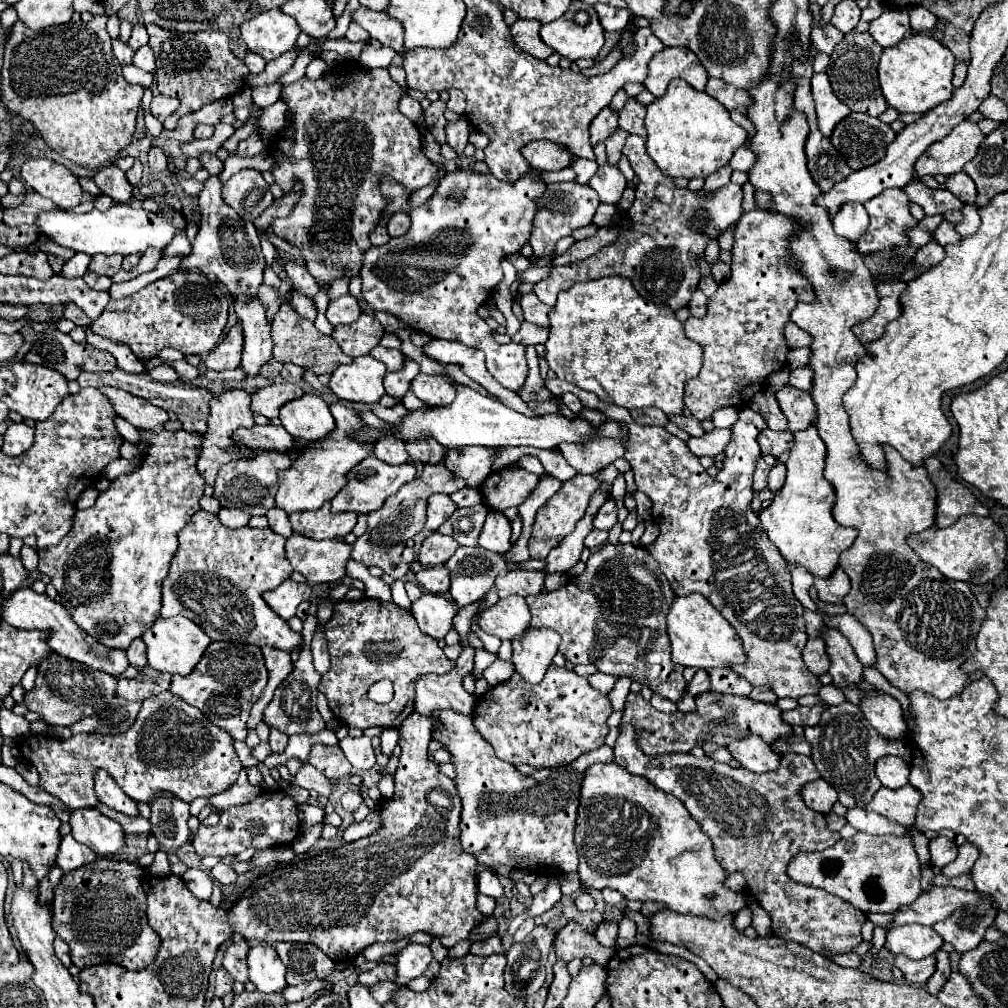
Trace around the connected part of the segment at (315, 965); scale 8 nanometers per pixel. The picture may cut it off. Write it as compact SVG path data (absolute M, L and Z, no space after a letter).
M276 943L274 949L288 967L288 985L300 985L308 979L326 979L334 971L332 959L312 943Z

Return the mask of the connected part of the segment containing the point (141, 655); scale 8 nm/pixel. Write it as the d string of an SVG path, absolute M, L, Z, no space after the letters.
M136 639L128 649L126 649L128 661L132 667L136 667L138 671L142 671L146 667L146 645L142 639Z

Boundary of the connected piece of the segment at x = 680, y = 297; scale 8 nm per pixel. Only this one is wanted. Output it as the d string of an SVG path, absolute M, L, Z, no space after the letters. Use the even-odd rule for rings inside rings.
M628 135L622 153L630 161L640 181L636 187L636 199L626 211L626 219L630 221L630 225L620 225L620 235L612 245L600 249L588 259L552 268L546 279L534 285L534 293L551 307L556 304L558 292L570 289L578 281L592 281L618 275L630 279L644 299L660 307L668 305L672 311L678 311L688 305L692 293L698 287L702 273L696 257L704 253L706 243L710 239L718 239L722 231L726 231L728 225L734 225L744 213L742 187L736 183L728 183L710 193L704 189L680 189L674 185L672 177L662 175L656 163L648 157L644 139L638 135ZM658 185L668 185L674 191L672 203L666 205L656 199L654 189Z

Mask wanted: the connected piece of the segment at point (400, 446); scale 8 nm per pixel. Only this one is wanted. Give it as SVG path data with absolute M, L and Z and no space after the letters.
M384 437L382 441L378 441L374 447L374 455L388 465L402 465L408 461L406 445L394 437Z

